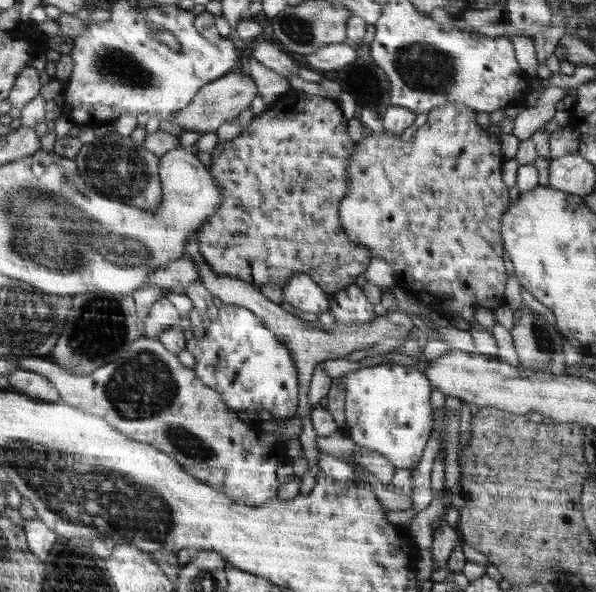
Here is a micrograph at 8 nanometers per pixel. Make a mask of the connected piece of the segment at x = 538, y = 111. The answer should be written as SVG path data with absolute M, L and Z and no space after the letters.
M550 85L539 96L535 106L524 105L524 110L513 120L512 133L520 141L530 139L531 136L541 130L554 117L556 103L562 100L566 89Z

